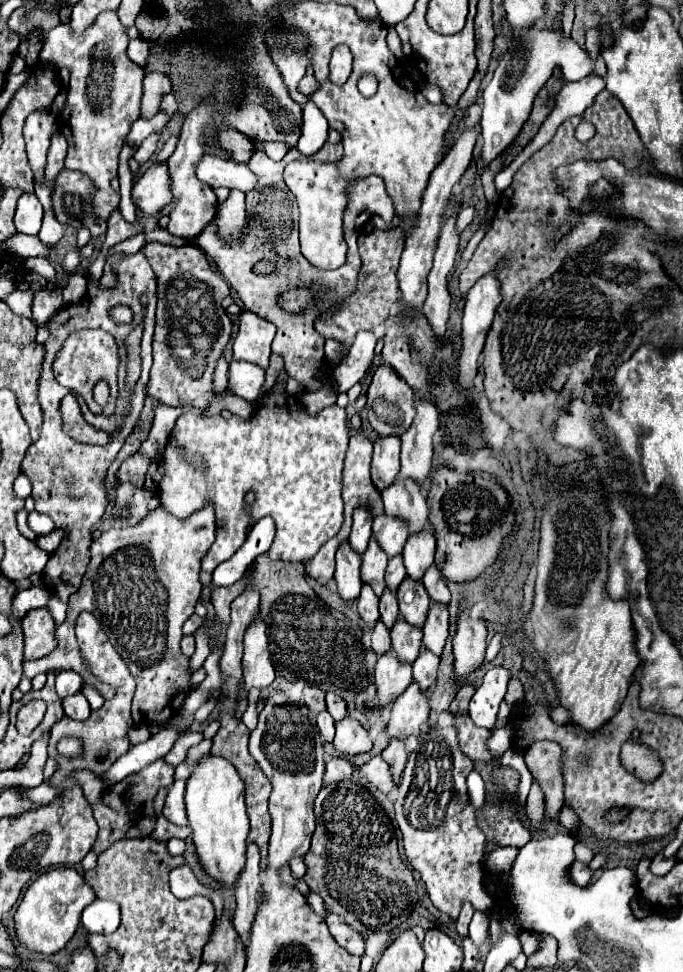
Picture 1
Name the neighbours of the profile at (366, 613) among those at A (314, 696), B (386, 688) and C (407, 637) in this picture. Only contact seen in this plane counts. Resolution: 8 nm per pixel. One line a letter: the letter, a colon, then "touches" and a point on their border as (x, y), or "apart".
A: apart
B: apart
C: apart

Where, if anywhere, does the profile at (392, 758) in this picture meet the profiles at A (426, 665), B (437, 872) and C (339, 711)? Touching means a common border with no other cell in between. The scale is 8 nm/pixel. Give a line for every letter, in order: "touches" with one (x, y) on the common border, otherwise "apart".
A: apart
B: touches (402, 772)
C: apart

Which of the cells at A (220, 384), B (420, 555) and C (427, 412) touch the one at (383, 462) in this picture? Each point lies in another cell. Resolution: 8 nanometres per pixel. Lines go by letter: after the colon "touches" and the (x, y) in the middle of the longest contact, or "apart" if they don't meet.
A: apart
B: apart
C: touches (399, 457)

